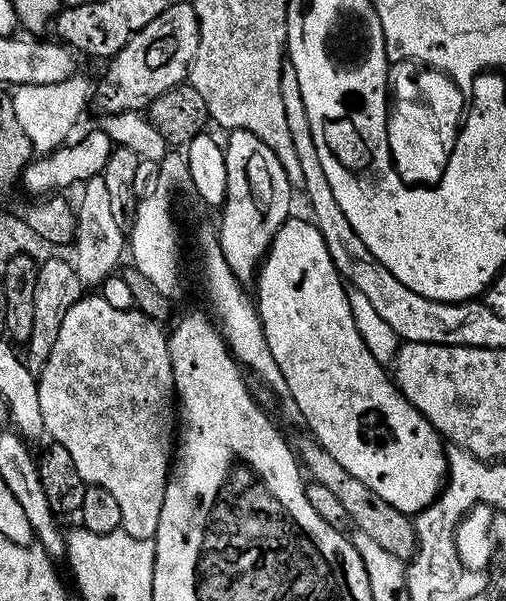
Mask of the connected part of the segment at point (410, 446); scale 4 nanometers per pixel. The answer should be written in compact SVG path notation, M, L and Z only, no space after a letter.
M290 217L280 226L280 231L272 239L268 254L264 256L258 268L258 278L254 283L254 286L256 286L254 301L257 310L260 312L260 324L264 326L268 348L270 353L274 353L274 361L278 361L278 369L282 369L282 377L288 386L287 394L292 395L297 409L300 410L301 417L308 422L309 429L313 431L309 432L314 436L316 442L322 444L326 453L330 453L334 460L338 461L343 469L346 469L346 473L350 473L355 479L362 481L362 485L374 489L374 493L378 493L378 497L382 497L382 501L394 505L394 509L398 509L403 515L415 516L419 512L428 510L436 502L445 486L448 473L445 440L439 431L432 428L428 418L400 392L393 376L389 372L388 375L384 372L387 371L385 364L376 360L374 353L370 353L370 349L366 349L366 341L362 341L362 333L358 333L358 325L354 325L354 313L350 313L348 287L345 280L341 279L338 269L330 257L330 249L326 249L326 241L322 241L322 233L316 228L315 223L307 218L304 218L305 220L296 218Z

